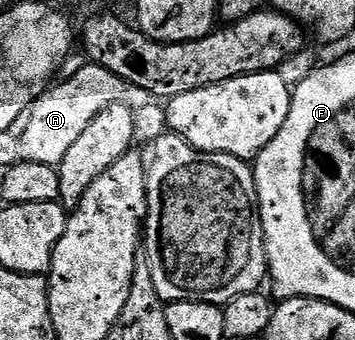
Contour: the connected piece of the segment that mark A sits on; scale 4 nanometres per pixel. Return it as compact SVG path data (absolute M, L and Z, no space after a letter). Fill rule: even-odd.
M88 62L86 66L73 72L64 83L56 82L48 86L43 96L31 104L25 115L25 123L31 126L31 139L25 133L19 135L23 161L38 161L41 165L58 168L65 153L69 153L73 141L77 141L77 137L85 133L85 129L93 121L93 117L101 113L101 109L124 103L126 107L139 113L142 112L142 107L153 103L153 96L149 92L121 81L121 77L109 73L109 69L101 69L92 62Z

